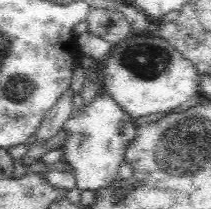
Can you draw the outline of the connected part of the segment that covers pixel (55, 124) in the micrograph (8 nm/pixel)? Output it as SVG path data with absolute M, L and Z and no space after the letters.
M67 87L65 91L61 91L61 97L53 103L53 107L45 114L43 121L34 133L34 141L43 143L49 141L51 137L56 136L61 131L63 123L67 121L67 117L74 110L73 106L73 89Z

